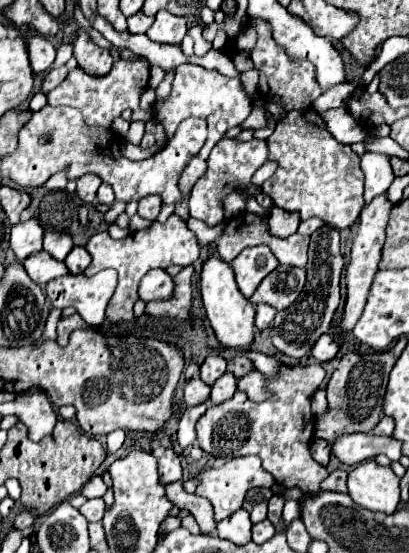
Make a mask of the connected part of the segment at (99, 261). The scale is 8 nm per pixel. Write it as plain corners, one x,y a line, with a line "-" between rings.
170,215
166,223
158,223
154,221
150,227
142,229
142,231
134,231
128,237
114,241
106,231
104,233
96,233
88,245
86,251
92,257
92,263
86,267
84,275
96,275
102,269
116,269
118,273
118,287
114,293
114,299
108,303
106,309
106,319
110,323
120,323
120,321
132,321
134,313
132,313
132,305
138,299
138,283
140,277
144,277
144,273
148,273
150,269
164,269
170,265
192,265
198,259
200,253
200,245
196,235
188,229
186,221
180,219
178,215

